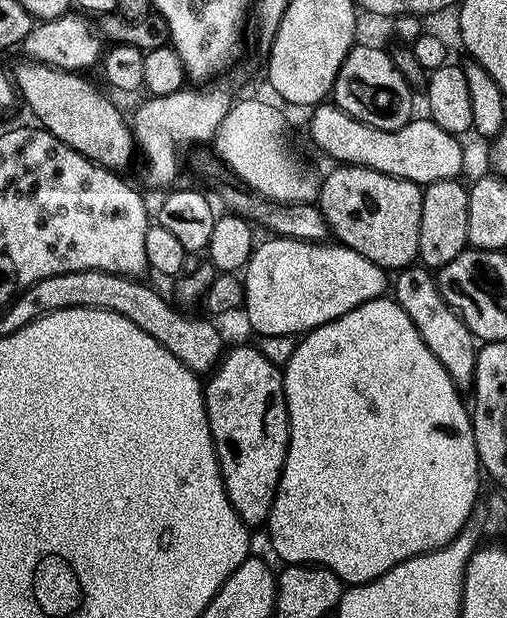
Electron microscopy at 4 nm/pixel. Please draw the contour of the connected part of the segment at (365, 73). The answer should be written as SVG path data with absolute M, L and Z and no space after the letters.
M359 43L350 49L334 83L333 103L352 118L380 130L400 130L415 115L412 89L396 70L389 51Z

